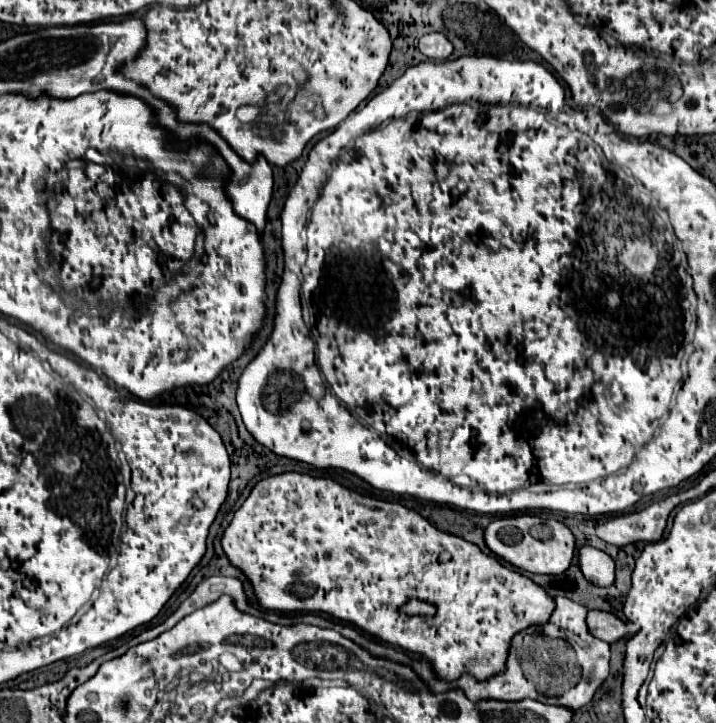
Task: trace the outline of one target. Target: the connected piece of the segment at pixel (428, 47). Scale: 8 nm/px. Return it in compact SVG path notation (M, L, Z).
M429 33L429 35L419 39L419 51L423 55L427 55L429 59L443 61L443 59L447 59L451 55L453 45L449 43L449 39L443 33Z

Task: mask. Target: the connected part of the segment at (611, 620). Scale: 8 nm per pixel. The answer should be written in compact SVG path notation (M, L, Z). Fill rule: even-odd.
M589 611L587 615L587 625L589 631L607 643L617 643L623 637L633 635L633 625L621 621L617 615L607 613L607 611Z

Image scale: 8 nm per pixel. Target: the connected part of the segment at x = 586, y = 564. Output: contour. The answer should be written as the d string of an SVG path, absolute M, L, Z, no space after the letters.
M581 547L579 549L579 565L587 581L599 587L609 587L615 583L615 563L613 559L595 547Z

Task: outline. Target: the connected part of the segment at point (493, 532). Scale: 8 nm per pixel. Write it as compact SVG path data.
M513 515L505 519L495 519L485 529L485 541L489 549L501 559L509 561L513 567L529 573L561 575L571 567L575 557L575 535L567 525L555 519L541 519L535 515Z

